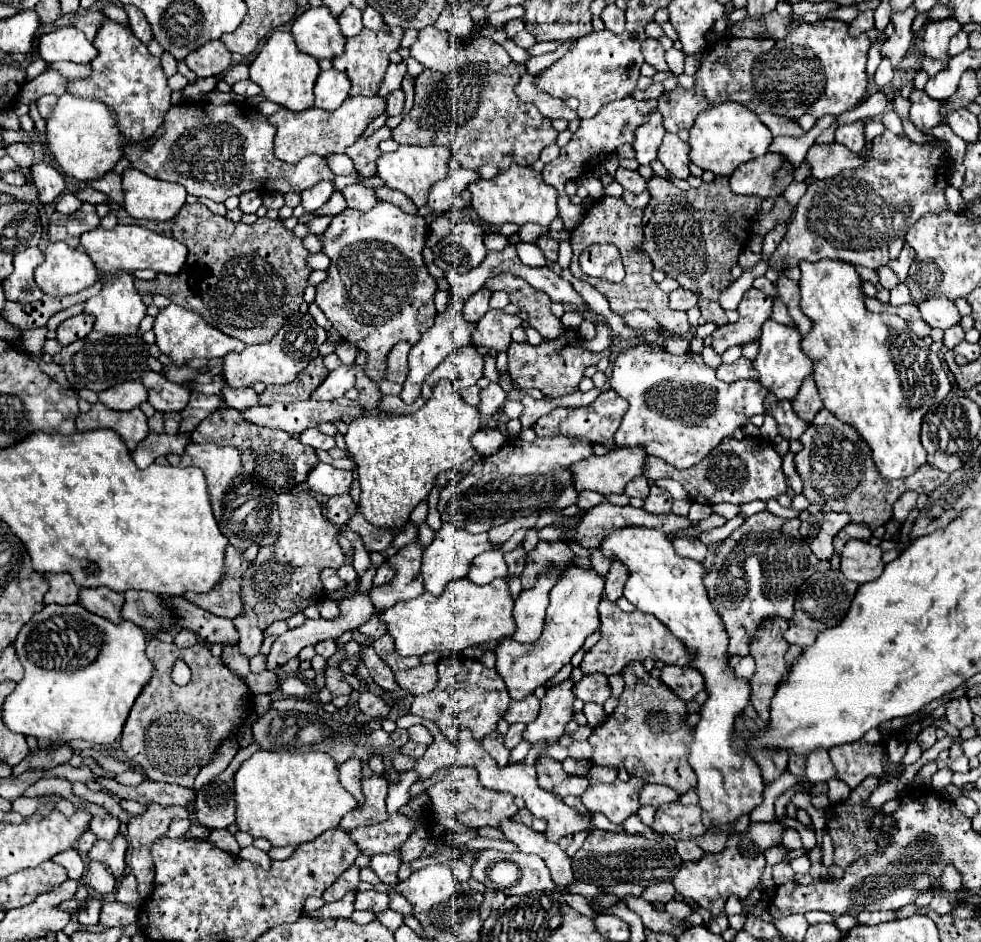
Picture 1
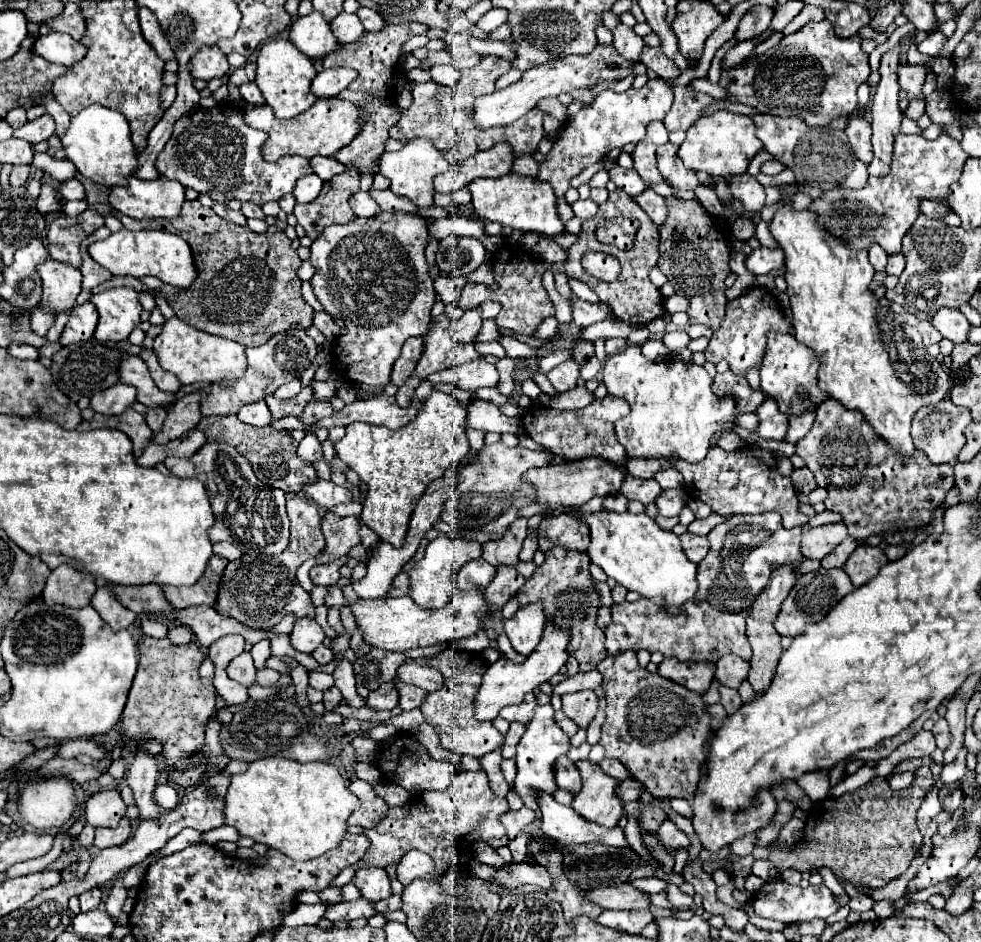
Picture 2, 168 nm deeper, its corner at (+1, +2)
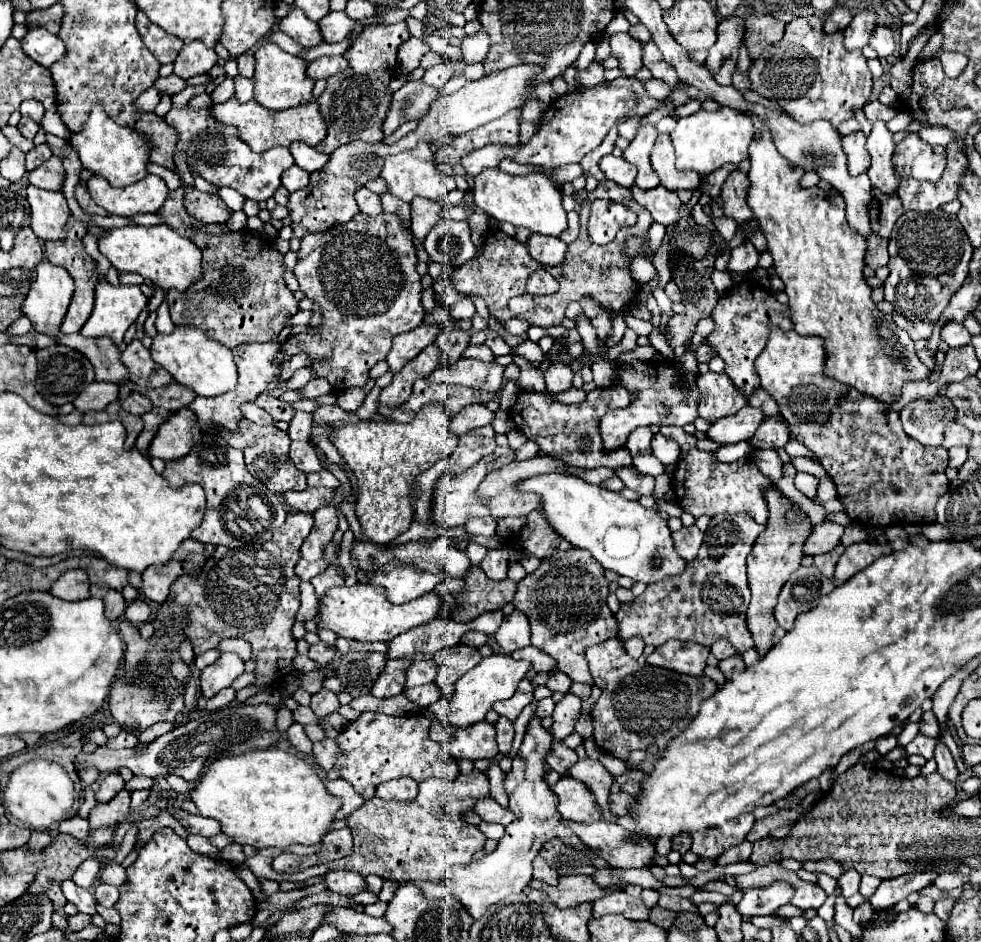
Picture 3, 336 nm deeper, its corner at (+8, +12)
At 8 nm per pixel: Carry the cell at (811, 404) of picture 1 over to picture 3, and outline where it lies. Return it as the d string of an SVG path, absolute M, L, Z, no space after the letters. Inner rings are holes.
M769 417L759 425L749 445L753 449L781 449L785 447L787 441L789 441L789 431L783 417Z

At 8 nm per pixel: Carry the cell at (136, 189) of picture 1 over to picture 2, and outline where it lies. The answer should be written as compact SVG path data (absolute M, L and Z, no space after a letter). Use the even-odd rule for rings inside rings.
M130 175L128 185L114 187L110 193L112 207L132 219L172 219L180 213L184 199L184 187L166 177L142 181Z

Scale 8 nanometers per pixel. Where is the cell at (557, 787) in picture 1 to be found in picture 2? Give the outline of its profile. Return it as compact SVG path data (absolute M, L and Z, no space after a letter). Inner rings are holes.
M562 755L562 759L558 759L554 763L554 781L560 789L568 791L568 793L578 793L582 789L580 783L580 773L574 765L574 761L570 761L568 757Z

